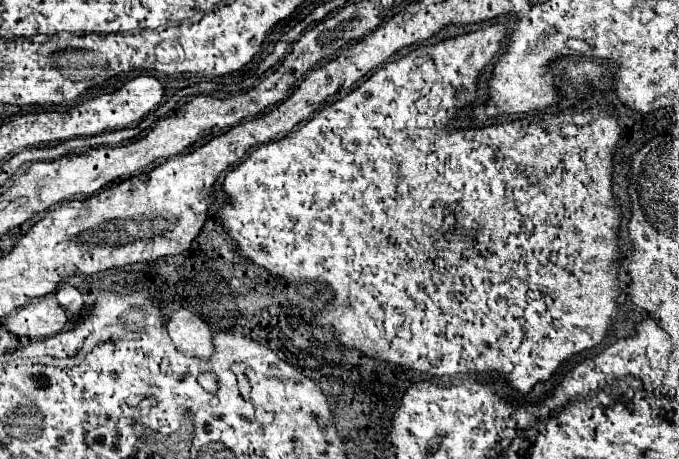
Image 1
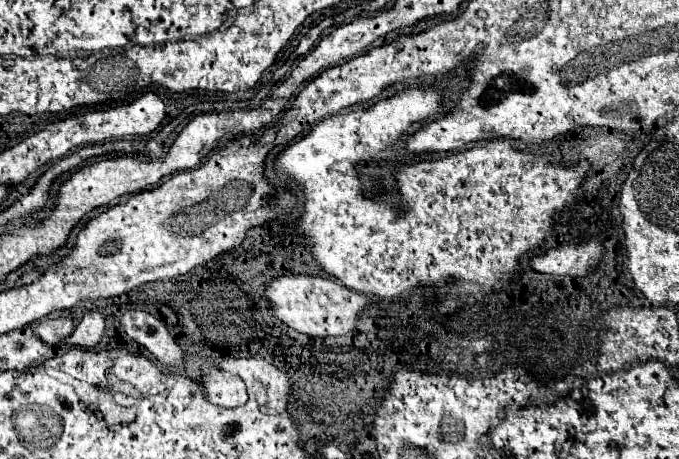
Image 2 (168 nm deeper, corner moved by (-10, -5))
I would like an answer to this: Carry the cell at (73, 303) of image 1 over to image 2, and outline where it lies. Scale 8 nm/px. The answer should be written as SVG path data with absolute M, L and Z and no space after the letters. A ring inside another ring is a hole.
M86 310L82 314L80 324L70 334L68 344L82 346L82 348L94 348L104 334L104 314L98 310Z

